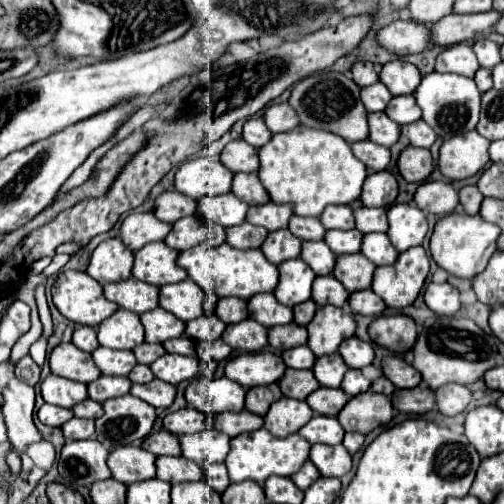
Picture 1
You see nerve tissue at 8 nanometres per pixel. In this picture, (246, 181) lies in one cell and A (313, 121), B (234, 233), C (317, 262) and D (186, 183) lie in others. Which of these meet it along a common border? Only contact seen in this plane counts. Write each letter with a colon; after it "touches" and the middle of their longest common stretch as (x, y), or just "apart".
A: apart
B: apart
C: apart
D: touches (231, 182)

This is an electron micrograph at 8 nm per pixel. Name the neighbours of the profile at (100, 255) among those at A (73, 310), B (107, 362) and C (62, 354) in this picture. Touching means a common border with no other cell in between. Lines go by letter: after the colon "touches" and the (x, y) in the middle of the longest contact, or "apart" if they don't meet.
A: touches (93, 277)
B: apart
C: apart

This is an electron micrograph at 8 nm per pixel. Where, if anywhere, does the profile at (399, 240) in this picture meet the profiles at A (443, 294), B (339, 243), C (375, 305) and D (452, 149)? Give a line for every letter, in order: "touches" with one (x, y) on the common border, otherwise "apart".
A: apart
B: apart
C: apart
D: apart

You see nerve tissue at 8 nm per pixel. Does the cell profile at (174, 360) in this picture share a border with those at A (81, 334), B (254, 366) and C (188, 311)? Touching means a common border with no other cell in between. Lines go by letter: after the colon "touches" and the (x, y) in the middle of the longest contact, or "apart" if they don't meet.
A: apart
B: apart
C: apart

